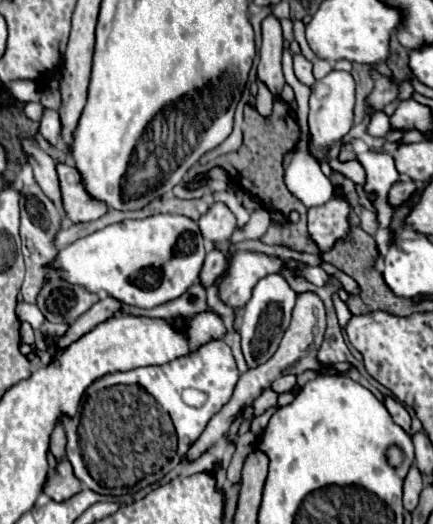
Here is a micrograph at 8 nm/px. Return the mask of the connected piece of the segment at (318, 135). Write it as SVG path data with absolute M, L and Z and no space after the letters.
M332 70L322 80L316 80L310 90L312 90L312 94L310 94L310 116L308 116L310 134L312 134L310 152L320 158L320 156L326 154L326 150L332 144L340 142L342 136L352 126L352 118L354 118L354 78L352 78L350 72Z

